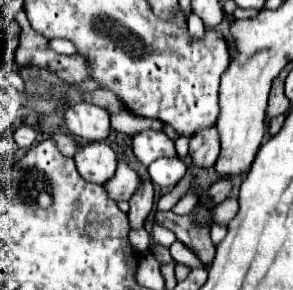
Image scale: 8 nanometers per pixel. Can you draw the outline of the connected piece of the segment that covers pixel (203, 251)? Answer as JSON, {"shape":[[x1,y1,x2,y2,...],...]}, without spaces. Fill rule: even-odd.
{"shape":[[155,211,153,221,157,225,171,229,181,243,185,243,193,253,197,253,197,257,205,263,205,267,211,265,215,257,215,245,209,239,209,229,207,227,201,229,195,225,193,213,179,217,173,211]]}

